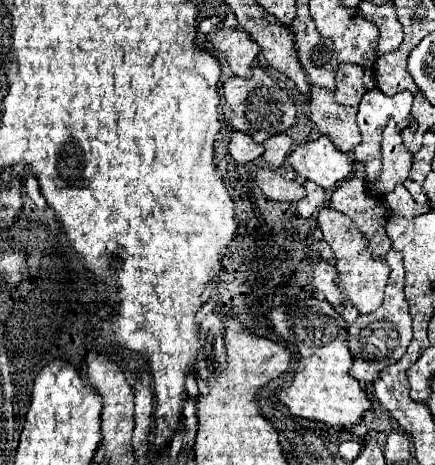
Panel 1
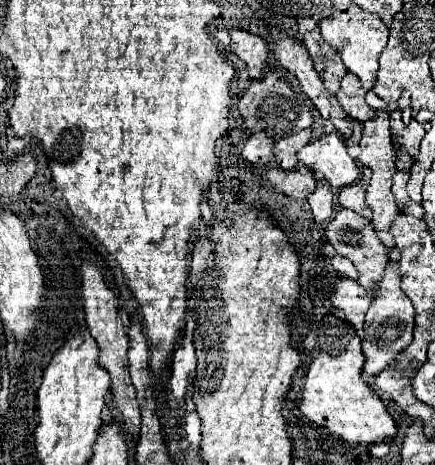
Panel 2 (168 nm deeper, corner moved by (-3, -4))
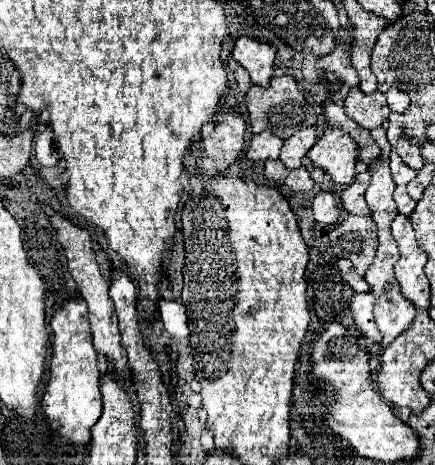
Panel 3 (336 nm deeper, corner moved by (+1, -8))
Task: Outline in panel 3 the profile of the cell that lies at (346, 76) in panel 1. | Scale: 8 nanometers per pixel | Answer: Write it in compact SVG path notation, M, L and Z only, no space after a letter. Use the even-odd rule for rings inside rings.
M353 88L349 92L349 96L343 102L343 108L345 108L345 114L365 130L373 130L381 126L391 112L383 92L363 94L359 88Z

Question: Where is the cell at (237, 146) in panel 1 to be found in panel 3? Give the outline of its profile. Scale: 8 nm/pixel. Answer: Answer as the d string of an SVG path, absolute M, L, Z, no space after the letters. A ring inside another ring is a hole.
M261 132L257 136L253 136L251 146L247 150L247 158L253 162L265 162L265 160L277 160L281 146L285 140L277 138L273 132Z

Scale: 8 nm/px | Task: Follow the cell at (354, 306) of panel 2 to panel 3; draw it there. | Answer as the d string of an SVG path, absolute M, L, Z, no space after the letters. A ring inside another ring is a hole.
M365 292L365 294L355 294L351 300L351 310L355 316L355 322L361 330L363 336L381 342L381 332L373 320L373 304L377 302L377 298L373 296L373 292Z

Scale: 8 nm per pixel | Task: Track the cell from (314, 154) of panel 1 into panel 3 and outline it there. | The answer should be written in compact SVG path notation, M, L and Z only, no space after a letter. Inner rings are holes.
M341 128L327 130L315 146L307 152L307 158L323 168L337 184L349 186L355 178L355 162L359 160L357 142Z

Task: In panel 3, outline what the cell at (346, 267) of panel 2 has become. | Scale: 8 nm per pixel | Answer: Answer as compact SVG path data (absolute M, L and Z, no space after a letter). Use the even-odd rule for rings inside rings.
M353 268L349 270L349 286L355 290L355 292L369 292L369 284L365 282L365 278L363 276L359 276Z

